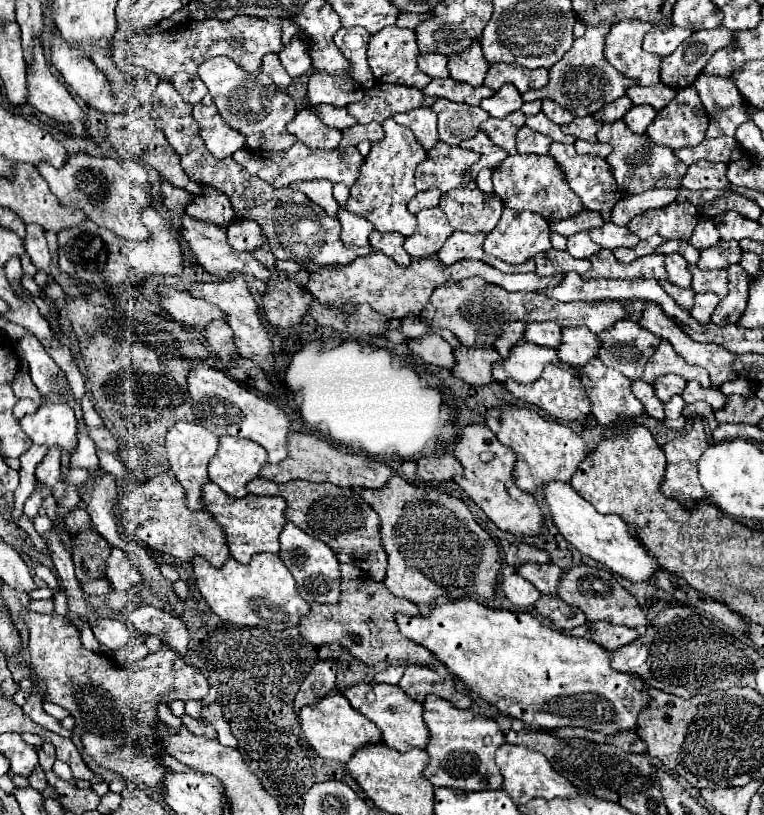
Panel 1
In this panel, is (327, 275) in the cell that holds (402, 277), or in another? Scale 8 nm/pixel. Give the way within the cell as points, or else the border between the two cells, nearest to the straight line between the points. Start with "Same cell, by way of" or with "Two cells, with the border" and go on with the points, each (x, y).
Same cell, by way of (340, 272)

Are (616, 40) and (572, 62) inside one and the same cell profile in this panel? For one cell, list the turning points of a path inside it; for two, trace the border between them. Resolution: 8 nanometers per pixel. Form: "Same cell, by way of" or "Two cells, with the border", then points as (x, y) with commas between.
Two cells, with the border (613, 25), (605, 39), (604, 56), (618, 72), (621, 72), (630, 80), (635, 80), (636, 85)

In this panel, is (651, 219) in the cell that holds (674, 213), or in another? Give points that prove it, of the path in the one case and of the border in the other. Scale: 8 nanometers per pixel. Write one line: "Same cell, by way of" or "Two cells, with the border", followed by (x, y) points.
Same cell, by way of (664, 220)

